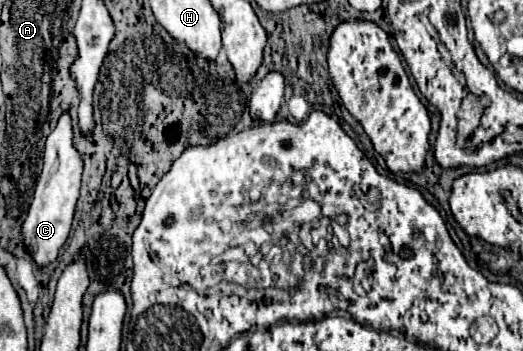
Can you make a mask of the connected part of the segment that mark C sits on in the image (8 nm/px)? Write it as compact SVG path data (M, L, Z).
M62 114L58 120L58 126L52 130L52 134L46 140L44 168L42 168L40 180L36 184L36 192L34 192L34 200L30 204L28 216L22 224L24 246L32 254L32 260L38 268L44 268L50 262L54 262L60 248L64 246L64 242L68 238L70 224L74 218L74 206L78 200L80 178L82 178L82 160L72 144L70 116Z

